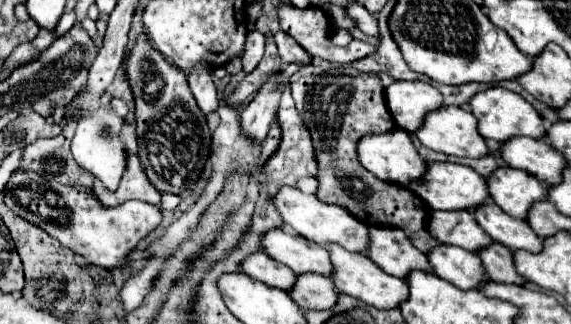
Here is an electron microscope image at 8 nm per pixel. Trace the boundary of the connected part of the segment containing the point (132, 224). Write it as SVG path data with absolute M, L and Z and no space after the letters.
M59 184L59 198L63 198L63 206L67 206L67 214L71 214L71 218L67 218L67 222L55 222L55 230L47 230L47 234L51 234L51 238L59 240L69 250L75 250L75 254L81 254L87 262L103 268L123 266L125 256L137 246L137 242L161 222L161 210L149 202L127 200L111 208L99 204L95 194L85 186Z

